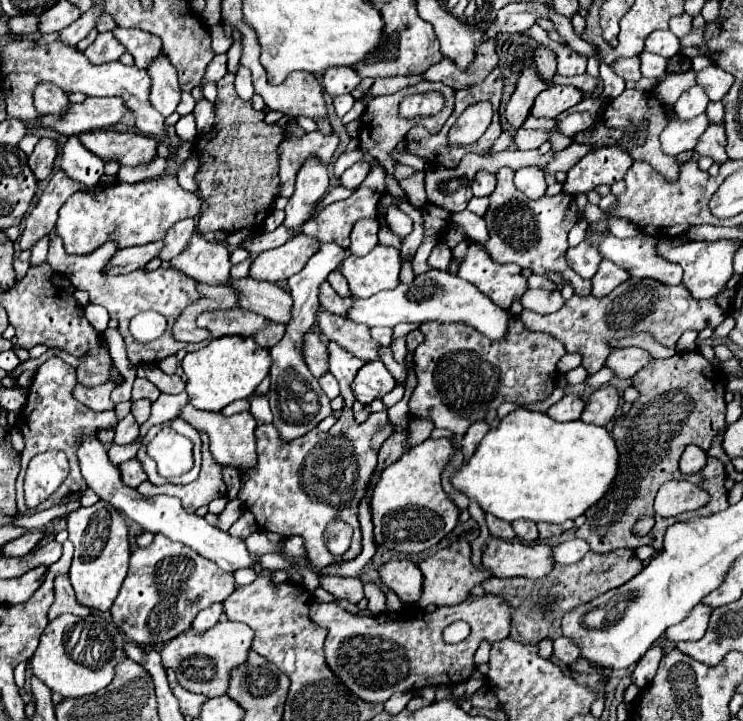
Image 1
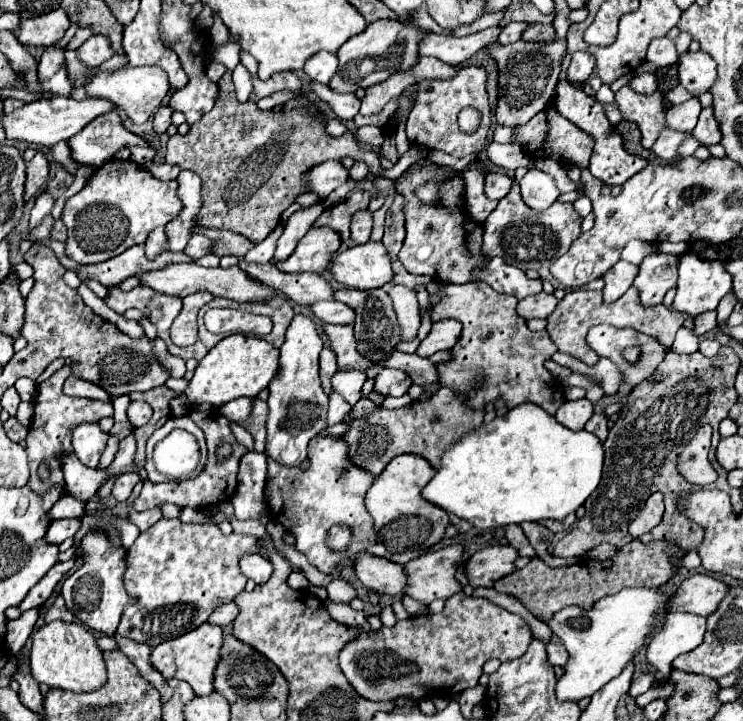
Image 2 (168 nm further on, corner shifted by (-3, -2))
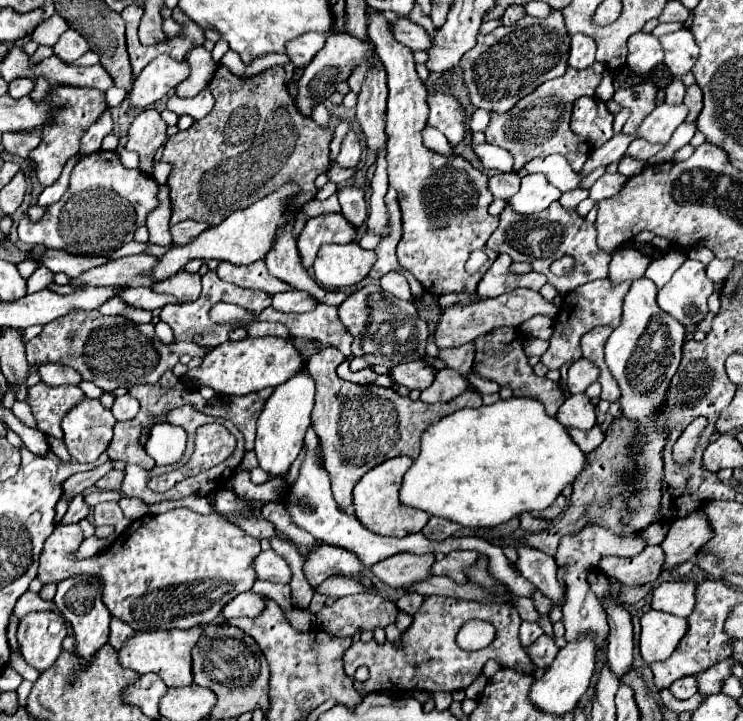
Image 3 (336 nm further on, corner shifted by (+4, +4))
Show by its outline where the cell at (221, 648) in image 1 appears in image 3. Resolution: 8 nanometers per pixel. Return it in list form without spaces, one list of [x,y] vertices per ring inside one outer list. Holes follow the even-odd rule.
[[[200,628],[188,630],[166,630],[166,632],[134,632],[124,646],[118,650],[118,662],[122,668],[134,670],[138,674],[154,672],[158,674],[168,688],[192,684],[192,646],[200,638]]]

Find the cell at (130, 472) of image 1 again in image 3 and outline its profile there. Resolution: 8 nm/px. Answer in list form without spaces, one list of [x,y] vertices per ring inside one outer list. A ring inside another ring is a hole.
[[[110,470],[104,478],[100,478],[100,480],[96,482],[96,488],[100,488],[100,490],[120,490],[120,486],[122,486],[122,478],[124,478],[122,472],[118,472],[118,470]]]

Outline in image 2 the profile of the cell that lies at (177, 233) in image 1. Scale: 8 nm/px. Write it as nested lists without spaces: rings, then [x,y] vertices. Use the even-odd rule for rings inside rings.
[[[155,228],[155,230],[151,232],[151,236],[147,238],[147,244],[145,244],[145,248],[147,248],[147,258],[149,258],[149,260],[155,260],[159,254],[167,252],[167,244],[169,244],[169,240],[167,240],[165,228]]]

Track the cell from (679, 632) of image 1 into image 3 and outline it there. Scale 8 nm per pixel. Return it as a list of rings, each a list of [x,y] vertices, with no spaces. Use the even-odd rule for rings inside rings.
[[[648,610],[642,616],[640,624],[640,654],[646,664],[666,660],[688,630],[686,618],[676,618],[674,614],[656,610]]]

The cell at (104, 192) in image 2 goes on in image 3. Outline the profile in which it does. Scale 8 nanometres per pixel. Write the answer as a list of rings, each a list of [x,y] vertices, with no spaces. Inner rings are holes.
[[[98,150],[76,162],[66,194],[56,204],[46,206],[38,222],[32,222],[28,216],[20,220],[18,236],[26,246],[42,244],[46,248],[70,250],[72,254],[106,256],[106,252],[120,248],[120,240],[130,242],[136,228],[144,226],[148,212],[158,204],[156,194],[158,184],[154,178],[140,174],[140,170],[124,168],[116,152]]]

